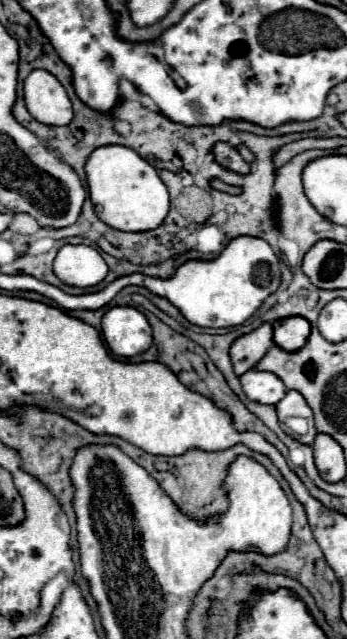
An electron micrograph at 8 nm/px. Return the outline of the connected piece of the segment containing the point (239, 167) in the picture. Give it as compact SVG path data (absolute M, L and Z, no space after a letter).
M215 143L213 149L211 149L211 153L213 153L215 161L217 161L221 167L225 167L225 169L229 169L229 171L235 171L235 173L241 173L241 175L249 173L249 163L245 163L245 161L241 159L239 151L233 149L231 145L227 145L227 143Z

